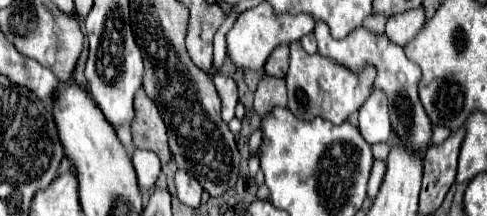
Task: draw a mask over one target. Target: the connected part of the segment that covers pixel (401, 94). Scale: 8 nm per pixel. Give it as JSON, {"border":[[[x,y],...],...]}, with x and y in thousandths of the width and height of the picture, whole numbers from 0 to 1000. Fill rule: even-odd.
{"border":[[[649,102],[649,139],[645,139],[649,194],[653,194],[653,241],[661,259],[686,269],[694,296],[719,315],[719,324],[739,324],[747,306],[747,287],[756,278],[760,296],[772,296],[776,315],[776,361],[768,380],[768,398],[776,398],[780,417],[793,426],[797,463],[801,463],[801,546],[805,546],[805,593],[813,602],[817,639],[850,685],[871,704],[879,667],[908,667],[926,620],[920,593],[908,583],[891,583],[883,574],[862,454],[858,454],[858,380],[862,380],[862,324],[858,306],[850,306],[850,287],[842,287],[834,269],[834,241],[825,213],[801,194],[793,167],[768,167],[760,157],[752,130],[731,130],[727,148],[719,148],[710,176],[690,185],[678,157],[678,130],[669,120],[669,102]],[[883,602],[887,602],[887,648],[883,648]]]}

